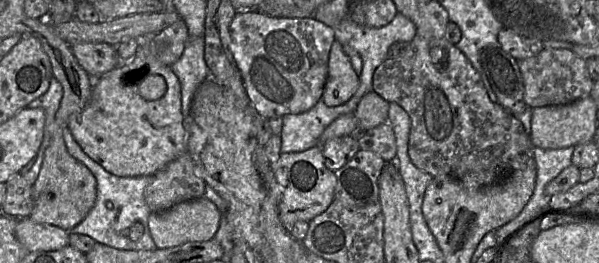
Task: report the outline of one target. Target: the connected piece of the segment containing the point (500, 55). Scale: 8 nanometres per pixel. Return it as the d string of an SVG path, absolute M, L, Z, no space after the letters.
M498 43L482 49L480 62L496 95L496 103L513 115L523 113L527 106L523 99L524 84L518 61Z

